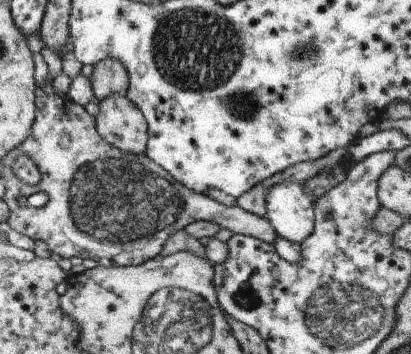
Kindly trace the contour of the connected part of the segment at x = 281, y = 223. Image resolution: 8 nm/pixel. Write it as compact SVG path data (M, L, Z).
M304 182L275 184L265 194L264 217L279 238L301 244L313 232L313 203Z

